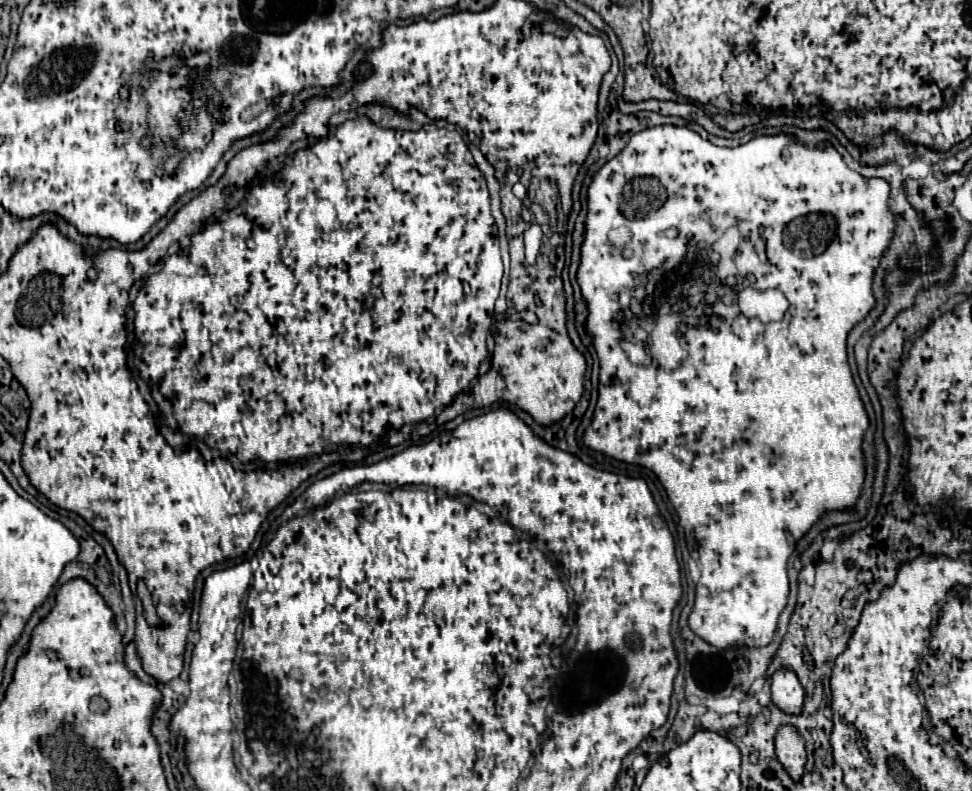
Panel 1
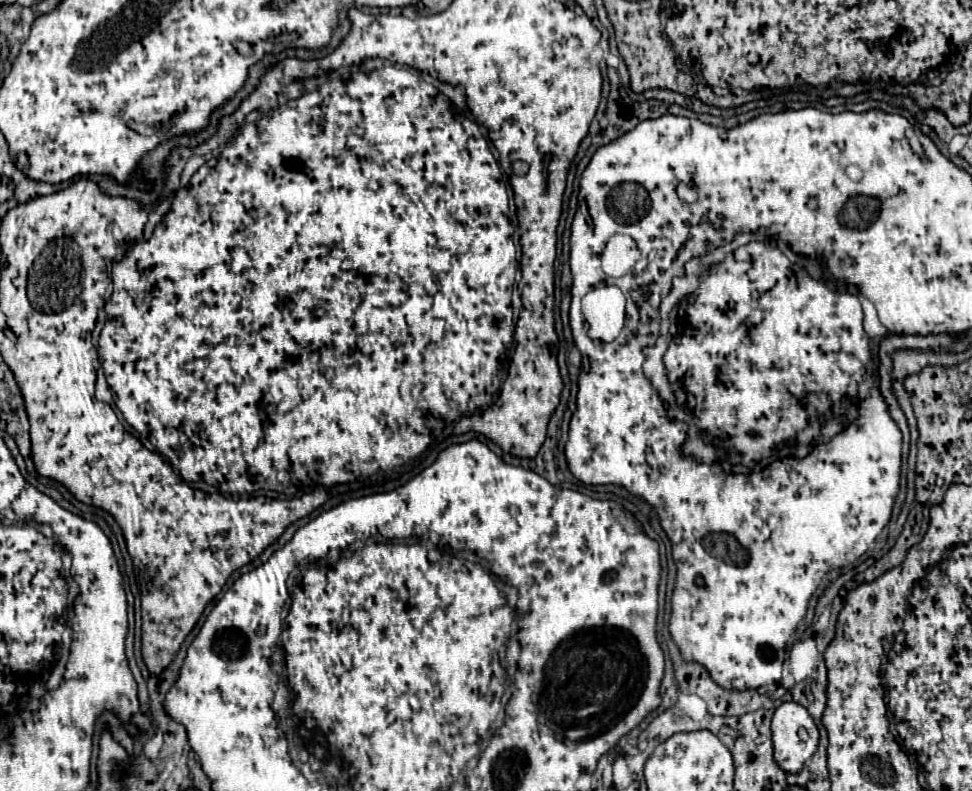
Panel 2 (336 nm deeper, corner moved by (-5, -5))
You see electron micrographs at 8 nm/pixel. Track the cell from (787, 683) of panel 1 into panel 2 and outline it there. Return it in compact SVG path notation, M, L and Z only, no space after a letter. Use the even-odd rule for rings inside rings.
M787 701L775 711L771 731L775 761L787 773L797 773L797 769L801 769L805 761L815 753L819 743L819 731L813 723L813 717L803 705L795 701ZM799 727L805 727L809 731L807 741L799 737Z

